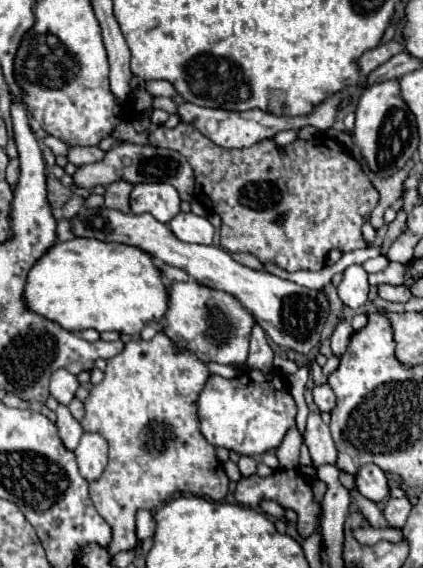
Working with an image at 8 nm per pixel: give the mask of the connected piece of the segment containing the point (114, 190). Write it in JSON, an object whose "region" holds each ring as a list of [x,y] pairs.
{"region":[[[116,180],[106,188],[104,194],[104,204],[106,208],[114,208],[120,212],[130,212],[130,192],[132,192],[134,184],[126,182],[126,180]]]}

